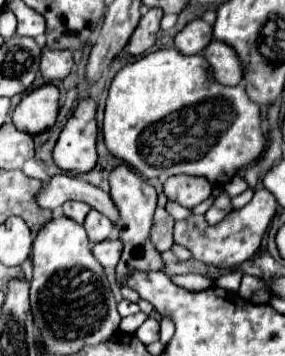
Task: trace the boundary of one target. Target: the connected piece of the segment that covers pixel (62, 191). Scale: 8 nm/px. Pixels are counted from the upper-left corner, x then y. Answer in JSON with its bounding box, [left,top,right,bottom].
[37,175,117,223]

